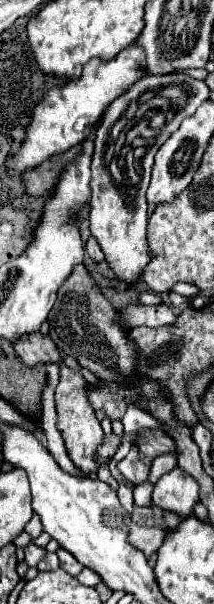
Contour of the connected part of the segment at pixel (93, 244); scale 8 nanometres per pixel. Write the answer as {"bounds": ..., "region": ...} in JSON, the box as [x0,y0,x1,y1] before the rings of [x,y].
{"bounds":[85,238,105,262],"region":[[[89,238],[89,240],[87,240],[85,252],[87,252],[87,256],[91,256],[95,262],[105,260],[105,252],[101,252],[101,246],[99,246],[99,244],[97,244],[97,240],[93,240],[93,238]]]}

